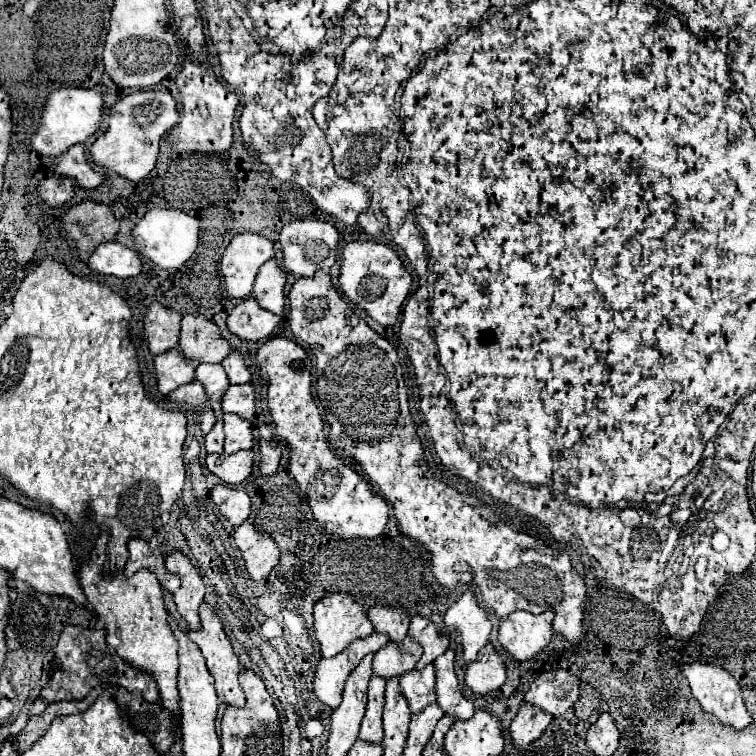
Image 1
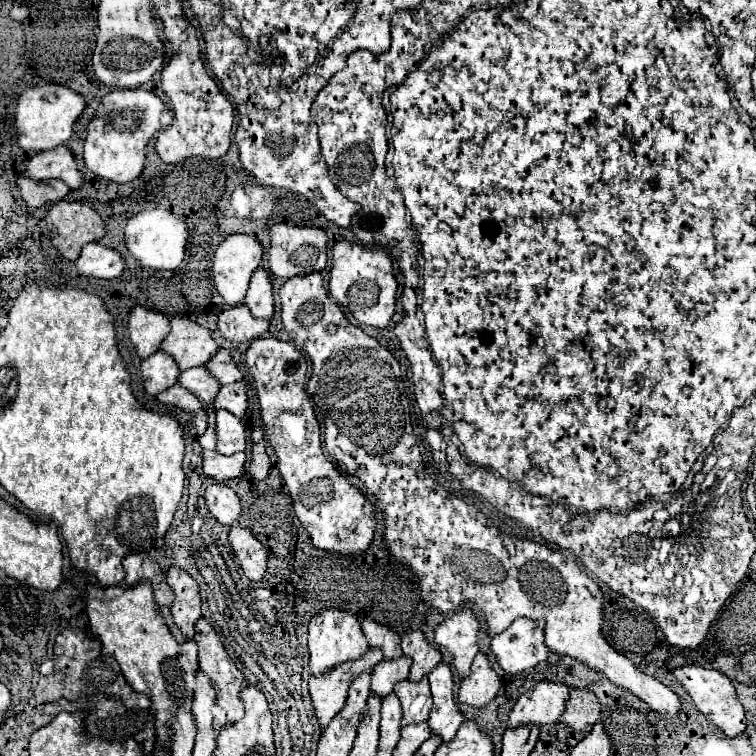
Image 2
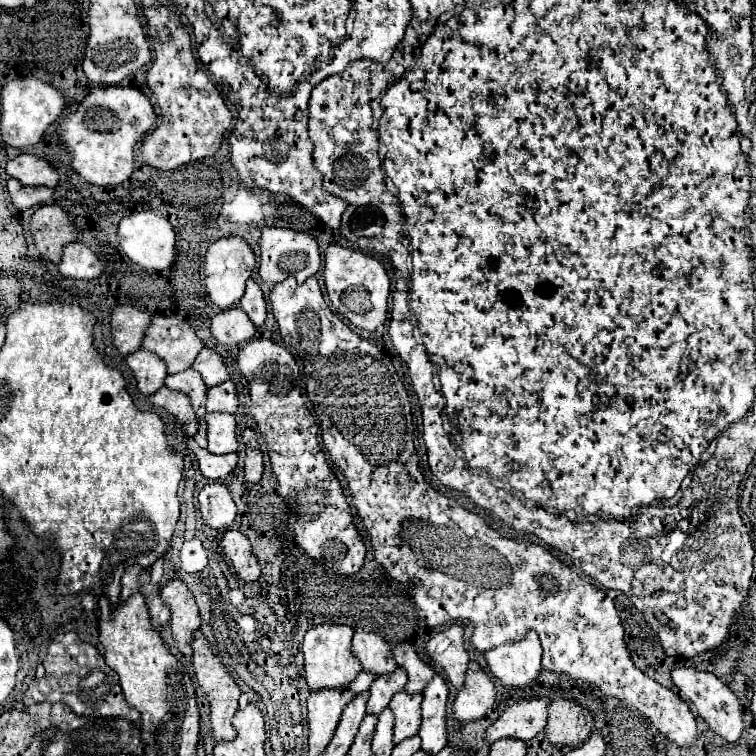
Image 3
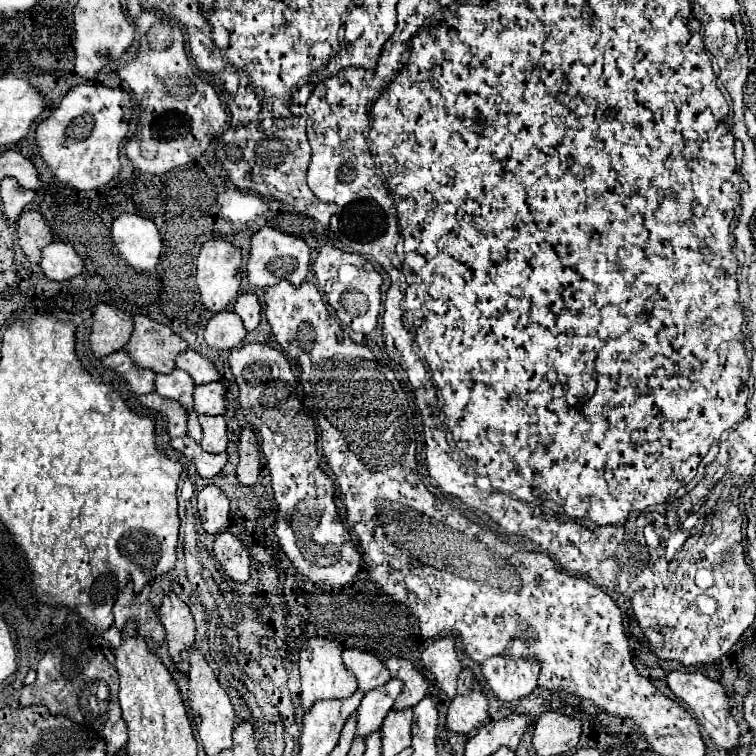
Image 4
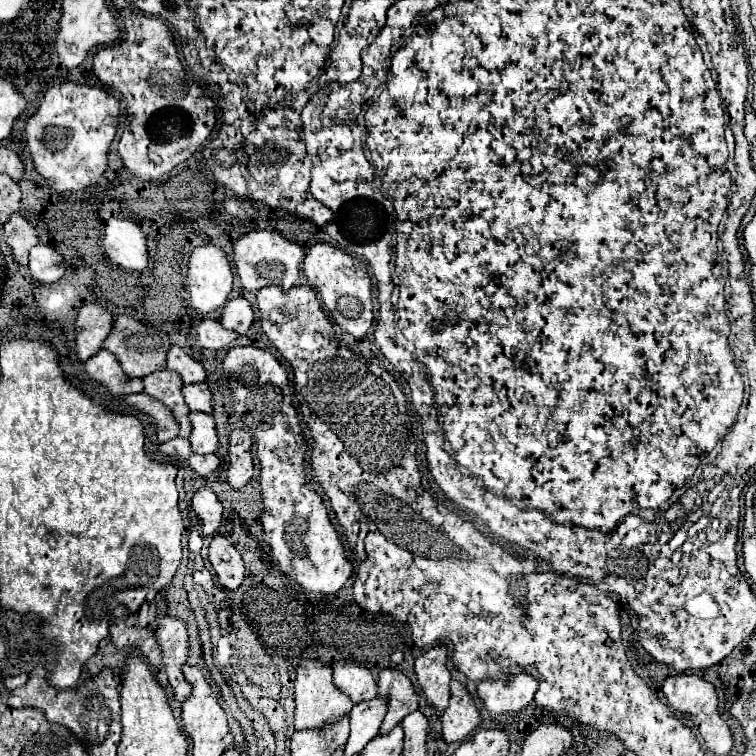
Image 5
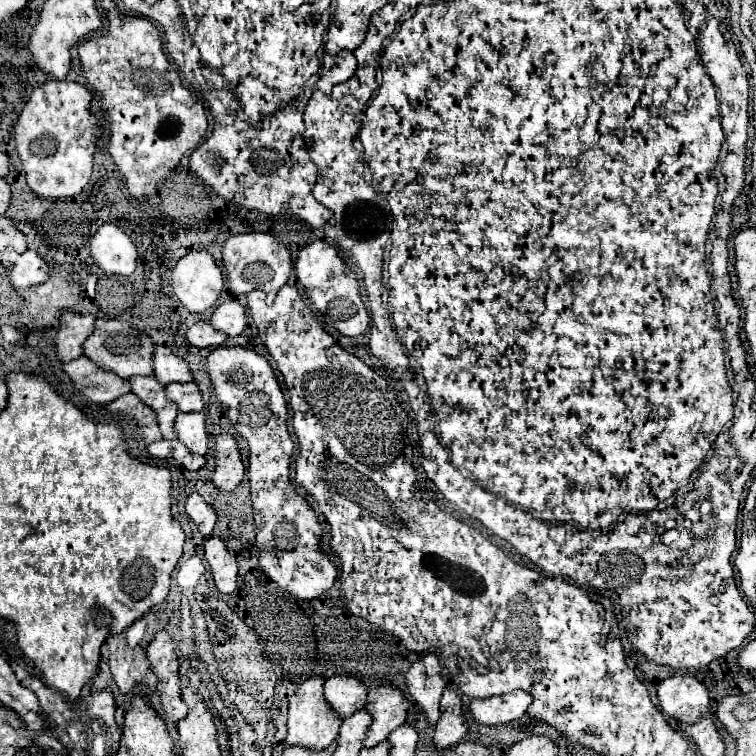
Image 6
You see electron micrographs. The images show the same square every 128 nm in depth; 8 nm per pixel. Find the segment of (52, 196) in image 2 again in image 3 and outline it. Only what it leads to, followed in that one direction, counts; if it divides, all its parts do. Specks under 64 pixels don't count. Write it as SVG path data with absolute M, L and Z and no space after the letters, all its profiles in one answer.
M16 178L8 180L8 192L10 192L10 198L12 198L14 206L18 210L22 210L22 212L46 204L52 198L52 194L54 194L52 188L46 188L46 186L24 186Z

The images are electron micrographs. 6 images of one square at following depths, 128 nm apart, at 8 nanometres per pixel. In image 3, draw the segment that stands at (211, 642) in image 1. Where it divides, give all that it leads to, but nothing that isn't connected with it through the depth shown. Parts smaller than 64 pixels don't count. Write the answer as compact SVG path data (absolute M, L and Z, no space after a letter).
M198 634L192 642L192 664L194 664L194 674L198 684L202 686L202 690L206 692L208 700L210 700L210 720L212 720L212 732L216 736L216 740L232 740L234 736L234 728L232 728L232 716L238 708L238 696L240 696L240 688L232 682L232 674L224 668L224 664L212 654L212 648L206 640L206 636Z

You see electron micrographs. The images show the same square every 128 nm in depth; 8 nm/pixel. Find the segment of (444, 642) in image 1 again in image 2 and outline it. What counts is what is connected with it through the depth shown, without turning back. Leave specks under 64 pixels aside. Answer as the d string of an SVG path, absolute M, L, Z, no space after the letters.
M408 630L402 636L402 650L406 656L414 660L410 668L410 678L408 678L412 682L418 682L420 678L424 678L442 660L440 650L426 642L422 630Z

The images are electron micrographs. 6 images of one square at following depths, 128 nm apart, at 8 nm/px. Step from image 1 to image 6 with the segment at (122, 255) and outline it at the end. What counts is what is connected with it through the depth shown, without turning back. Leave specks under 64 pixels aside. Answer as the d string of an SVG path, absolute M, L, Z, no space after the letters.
M7 248L7 251L10 260L14 262L14 266L8 270L8 274L10 274L10 282L16 290L28 288L34 284L44 284L48 280L48 264L38 252L26 250L26 252L18 254L12 248Z

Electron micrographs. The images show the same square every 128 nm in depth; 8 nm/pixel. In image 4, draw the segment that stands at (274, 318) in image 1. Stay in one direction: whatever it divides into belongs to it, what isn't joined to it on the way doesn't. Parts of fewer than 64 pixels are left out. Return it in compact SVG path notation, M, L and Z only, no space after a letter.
M218 312L208 320L204 338L210 348L218 350L230 350L236 348L246 336L244 324L240 322L240 316L234 312Z

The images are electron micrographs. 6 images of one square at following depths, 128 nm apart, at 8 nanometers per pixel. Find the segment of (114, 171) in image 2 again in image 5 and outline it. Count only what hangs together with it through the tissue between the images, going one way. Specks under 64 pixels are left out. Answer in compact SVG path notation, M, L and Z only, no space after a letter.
M62 82L46 90L40 108L26 122L26 138L34 166L52 192L76 192L98 182L108 168L108 148L120 116L122 100L104 88Z

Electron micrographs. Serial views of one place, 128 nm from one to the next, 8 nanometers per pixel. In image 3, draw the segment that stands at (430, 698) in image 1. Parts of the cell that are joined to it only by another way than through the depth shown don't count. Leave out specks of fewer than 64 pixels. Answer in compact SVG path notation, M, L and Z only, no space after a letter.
M400 690L398 694L394 694L392 702L390 702L390 708L396 716L396 722L394 722L394 744L418 734L418 728L420 728L420 720L422 720L422 694L420 696L412 696L404 690Z

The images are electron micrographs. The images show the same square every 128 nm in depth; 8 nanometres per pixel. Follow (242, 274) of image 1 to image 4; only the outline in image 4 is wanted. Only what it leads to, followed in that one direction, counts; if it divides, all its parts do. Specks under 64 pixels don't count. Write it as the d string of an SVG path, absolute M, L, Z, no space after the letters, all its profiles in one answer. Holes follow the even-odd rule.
M210 240L202 246L198 260L196 260L196 284L202 296L202 304L212 312L226 310L232 300L240 292L240 274L244 270L242 250L226 240ZM226 280L226 282L224 282Z

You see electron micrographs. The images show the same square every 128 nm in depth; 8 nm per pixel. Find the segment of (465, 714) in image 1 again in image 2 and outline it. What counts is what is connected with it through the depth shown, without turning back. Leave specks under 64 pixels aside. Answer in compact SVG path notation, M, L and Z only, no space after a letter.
M440 662L436 668L432 668L428 678L434 696L428 724L432 728L432 734L438 734L444 742L448 742L456 736L460 724L464 722L464 714L458 710L458 704L454 700L452 670L446 662Z

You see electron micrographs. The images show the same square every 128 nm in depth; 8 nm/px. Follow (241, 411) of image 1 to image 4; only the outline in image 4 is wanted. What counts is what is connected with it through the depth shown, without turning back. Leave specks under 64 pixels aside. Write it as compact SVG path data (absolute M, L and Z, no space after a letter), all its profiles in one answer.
M210 382L204 386L196 386L194 390L194 410L198 414L226 414L226 398L222 382Z

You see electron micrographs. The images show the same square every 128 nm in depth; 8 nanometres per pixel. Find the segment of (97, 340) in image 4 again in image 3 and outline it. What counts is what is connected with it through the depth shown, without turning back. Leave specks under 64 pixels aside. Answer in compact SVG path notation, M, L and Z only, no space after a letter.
M124 304L114 308L112 314L112 334L114 334L114 346L120 350L120 354L128 356L142 346L144 328L152 322L152 314L138 310L136 306Z

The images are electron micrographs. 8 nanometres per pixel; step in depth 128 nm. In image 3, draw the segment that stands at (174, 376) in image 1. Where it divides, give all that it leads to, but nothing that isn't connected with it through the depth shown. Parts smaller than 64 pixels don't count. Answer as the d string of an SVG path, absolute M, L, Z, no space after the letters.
M142 348L136 354L128 356L128 366L136 374L138 390L144 396L158 392L164 386L164 380L168 376L164 360L160 360L156 354Z

